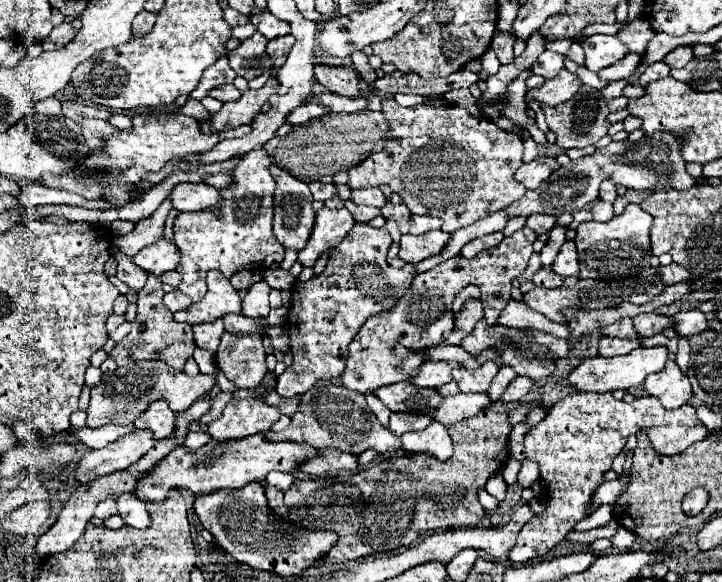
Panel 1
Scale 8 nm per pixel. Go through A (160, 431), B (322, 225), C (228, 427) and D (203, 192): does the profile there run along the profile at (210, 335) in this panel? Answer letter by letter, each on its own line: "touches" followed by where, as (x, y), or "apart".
A: apart
B: apart
C: apart
D: apart

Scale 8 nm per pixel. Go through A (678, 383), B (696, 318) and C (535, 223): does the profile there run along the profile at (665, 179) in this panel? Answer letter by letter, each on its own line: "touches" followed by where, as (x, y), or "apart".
A: apart
B: apart
C: touches (542, 213)

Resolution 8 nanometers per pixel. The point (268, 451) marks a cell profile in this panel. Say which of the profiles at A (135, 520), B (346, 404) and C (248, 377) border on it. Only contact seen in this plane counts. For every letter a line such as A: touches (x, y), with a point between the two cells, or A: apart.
A: touches (138, 498)
B: touches (289, 442)
C: apart

